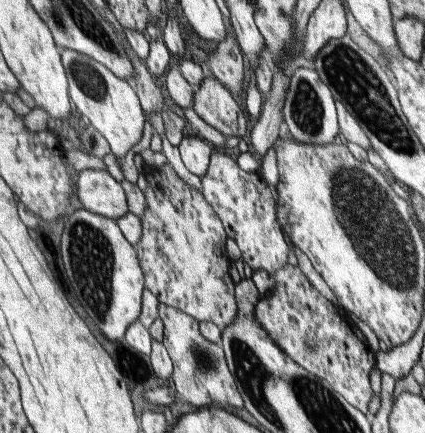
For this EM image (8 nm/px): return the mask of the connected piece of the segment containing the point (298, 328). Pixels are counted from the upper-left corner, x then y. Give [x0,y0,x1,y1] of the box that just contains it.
[255,264,375,416]

